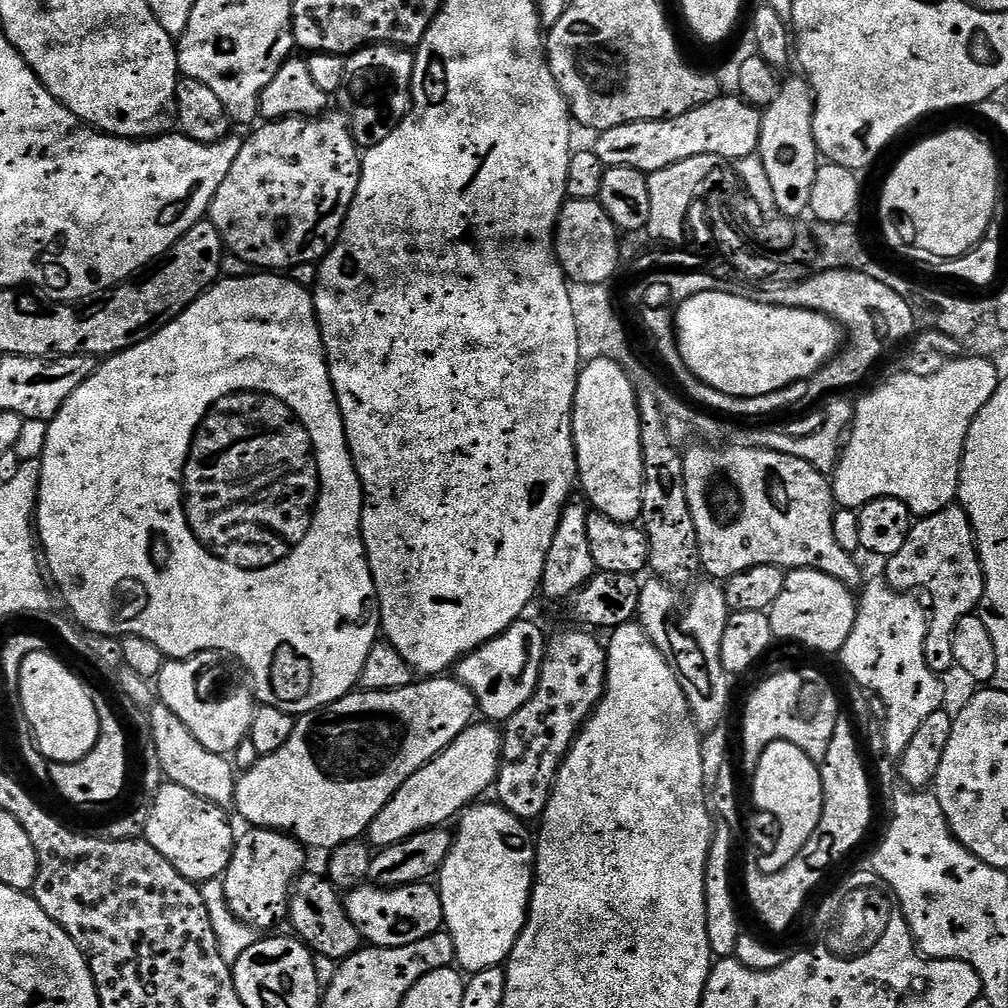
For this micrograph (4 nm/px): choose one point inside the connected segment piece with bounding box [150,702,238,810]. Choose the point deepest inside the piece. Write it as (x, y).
(212, 775)

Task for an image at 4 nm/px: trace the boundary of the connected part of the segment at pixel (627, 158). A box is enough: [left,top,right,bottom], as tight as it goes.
[594,94,762,173]

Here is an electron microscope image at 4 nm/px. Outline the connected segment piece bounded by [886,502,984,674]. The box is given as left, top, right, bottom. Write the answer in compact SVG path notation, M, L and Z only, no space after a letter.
M953 502L947 508L929 516L921 516L913 523L906 543L898 554L887 557L888 585L899 592L915 593L921 588L932 599L928 618L928 633L924 649L926 664L937 674L953 671L954 630L962 618L973 615L984 598L984 571L976 552L976 535L966 510Z

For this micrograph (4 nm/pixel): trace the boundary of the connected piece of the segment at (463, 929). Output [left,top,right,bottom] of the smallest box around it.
[438,802,536,974]

